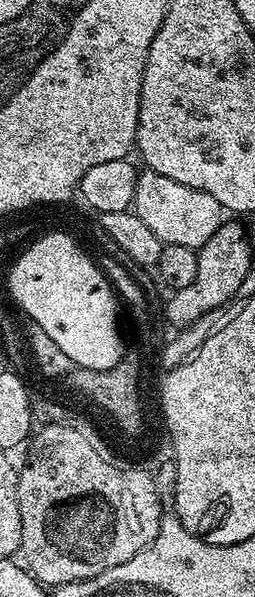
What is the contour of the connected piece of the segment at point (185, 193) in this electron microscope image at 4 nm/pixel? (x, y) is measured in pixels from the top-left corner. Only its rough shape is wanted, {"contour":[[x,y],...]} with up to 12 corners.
{"contour":[[149,168],[132,209],[165,245],[197,251],[226,211]]}

